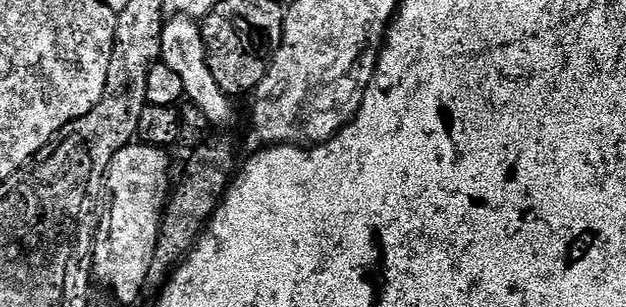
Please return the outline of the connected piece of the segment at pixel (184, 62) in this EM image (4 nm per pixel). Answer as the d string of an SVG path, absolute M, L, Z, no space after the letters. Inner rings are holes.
M171 16L163 27L159 56L160 61L181 78L185 98L205 113L211 126L216 127L231 121L231 100L210 73L208 58L205 57L203 30L195 20L188 16Z

